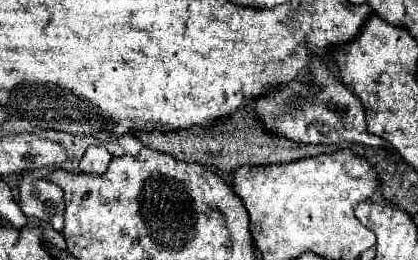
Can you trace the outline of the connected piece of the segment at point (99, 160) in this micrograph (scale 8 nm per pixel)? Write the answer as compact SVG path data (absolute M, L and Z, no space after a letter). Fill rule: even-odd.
M92 145L92 147L86 149L86 153L84 153L82 161L80 161L80 171L102 175L108 169L110 161L112 161L112 155L104 147Z

